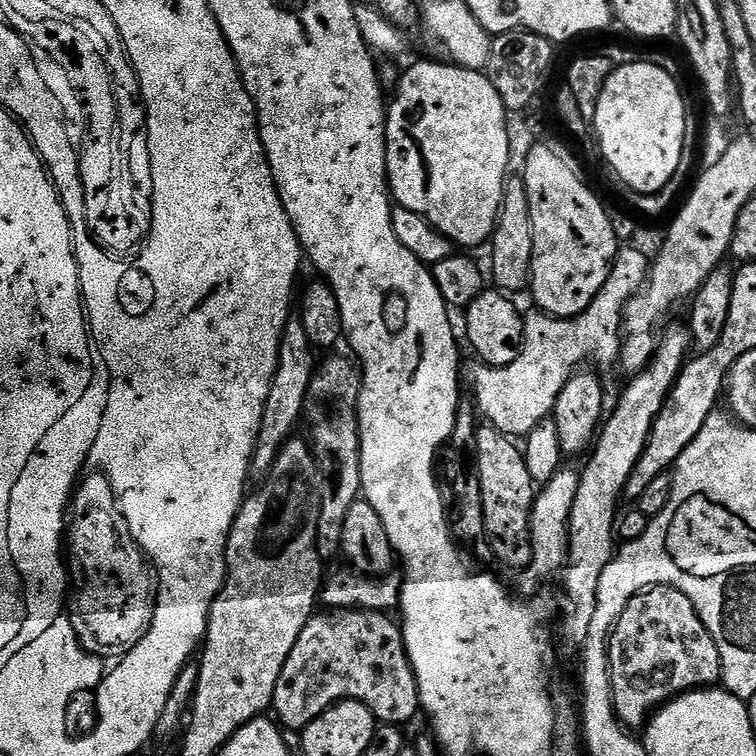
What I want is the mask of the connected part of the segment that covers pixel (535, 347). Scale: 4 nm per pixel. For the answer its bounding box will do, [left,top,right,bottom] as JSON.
[474,247,645,437]

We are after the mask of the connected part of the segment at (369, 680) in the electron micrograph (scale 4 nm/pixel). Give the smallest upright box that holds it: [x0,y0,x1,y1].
[272,610,421,734]

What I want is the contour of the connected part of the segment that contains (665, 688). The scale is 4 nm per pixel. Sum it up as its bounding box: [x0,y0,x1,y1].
[608,586,722,730]

